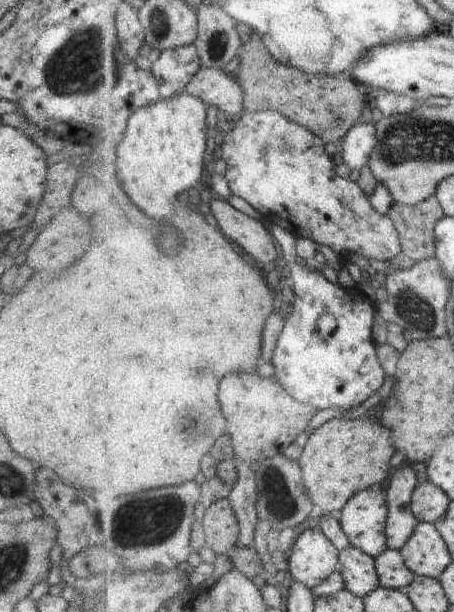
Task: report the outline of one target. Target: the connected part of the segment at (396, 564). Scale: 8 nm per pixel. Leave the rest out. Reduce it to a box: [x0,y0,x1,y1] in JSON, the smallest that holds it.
[376,549,417,591]

